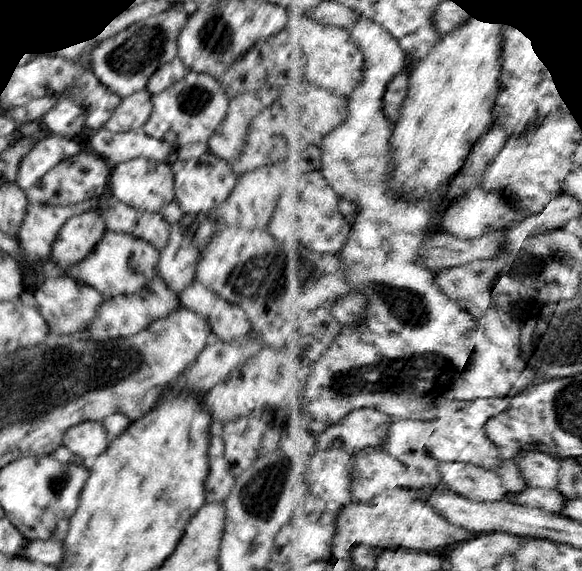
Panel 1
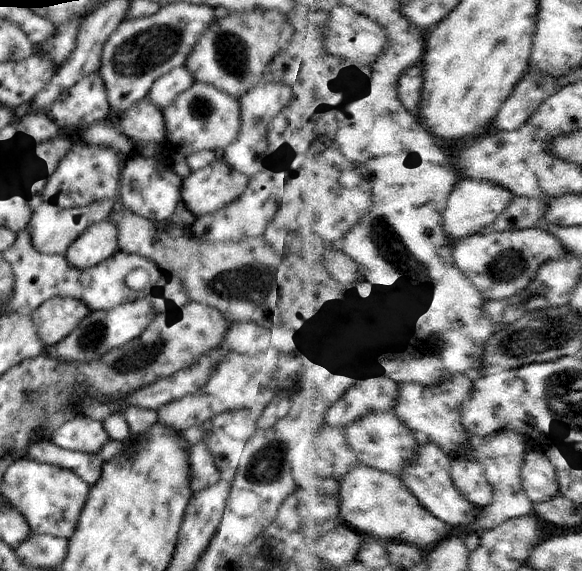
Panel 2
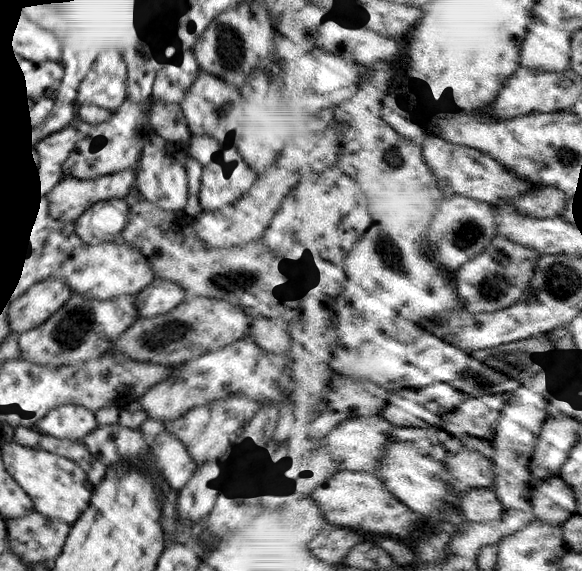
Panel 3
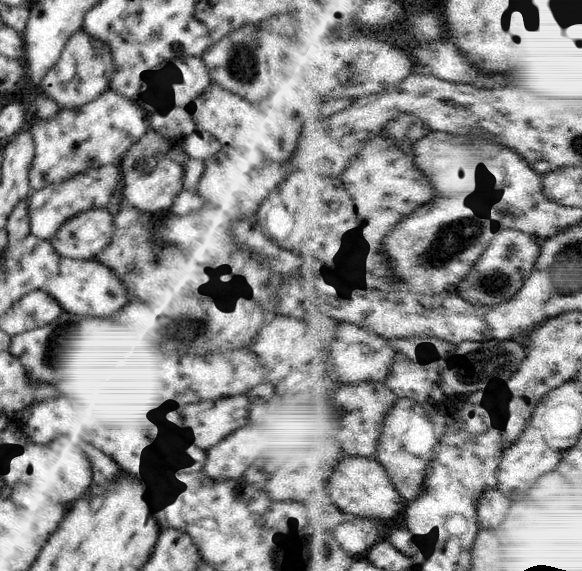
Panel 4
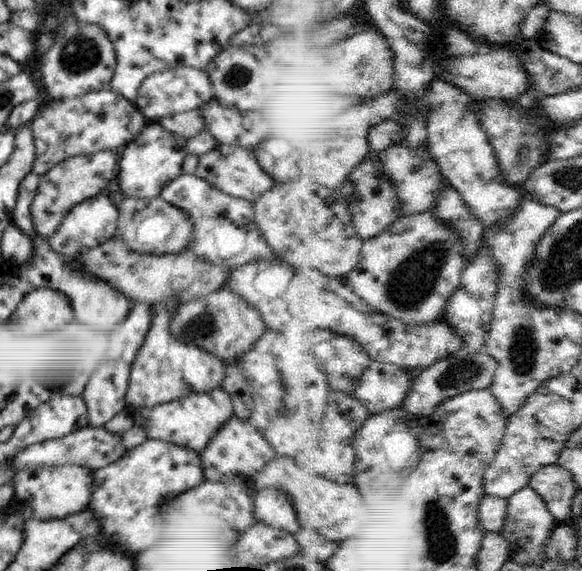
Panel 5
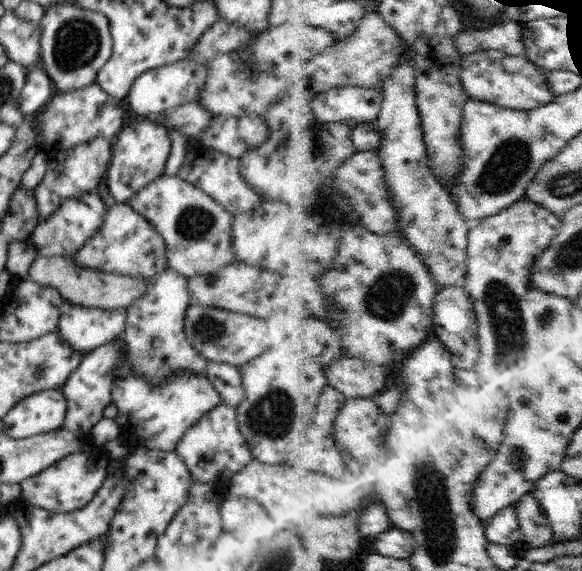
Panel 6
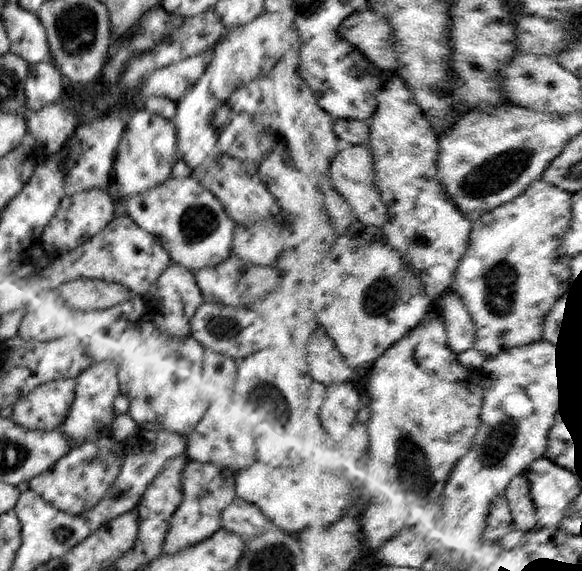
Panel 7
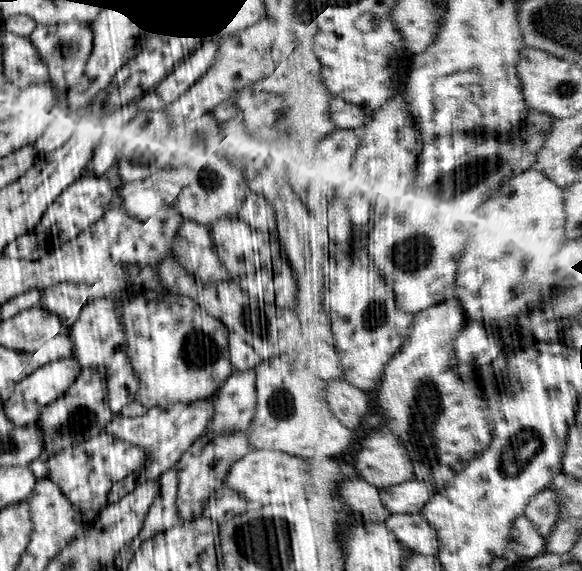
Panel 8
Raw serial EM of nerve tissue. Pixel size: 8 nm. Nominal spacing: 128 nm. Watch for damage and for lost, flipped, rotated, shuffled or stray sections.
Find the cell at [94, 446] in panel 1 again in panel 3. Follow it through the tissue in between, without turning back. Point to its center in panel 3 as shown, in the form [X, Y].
[71, 423]

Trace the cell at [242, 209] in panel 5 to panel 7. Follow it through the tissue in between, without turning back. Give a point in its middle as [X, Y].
[188, 220]

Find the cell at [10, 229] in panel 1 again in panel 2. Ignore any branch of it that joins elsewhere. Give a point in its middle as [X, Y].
[4, 205]

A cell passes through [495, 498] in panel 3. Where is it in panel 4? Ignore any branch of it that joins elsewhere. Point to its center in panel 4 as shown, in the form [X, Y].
[494, 508]

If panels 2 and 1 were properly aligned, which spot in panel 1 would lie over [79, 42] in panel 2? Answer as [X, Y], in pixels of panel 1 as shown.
[77, 50]

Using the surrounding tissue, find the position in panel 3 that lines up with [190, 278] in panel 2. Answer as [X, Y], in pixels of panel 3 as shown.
[200, 270]

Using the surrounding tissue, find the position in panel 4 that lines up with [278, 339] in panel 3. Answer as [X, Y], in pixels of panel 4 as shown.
[278, 332]

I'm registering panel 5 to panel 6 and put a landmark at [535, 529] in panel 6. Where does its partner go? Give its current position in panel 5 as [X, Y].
[526, 517]

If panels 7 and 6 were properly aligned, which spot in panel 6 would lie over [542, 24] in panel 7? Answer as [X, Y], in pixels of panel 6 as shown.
[526, 23]

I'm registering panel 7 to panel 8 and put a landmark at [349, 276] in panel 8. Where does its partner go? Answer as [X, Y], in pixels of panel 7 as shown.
[348, 274]

